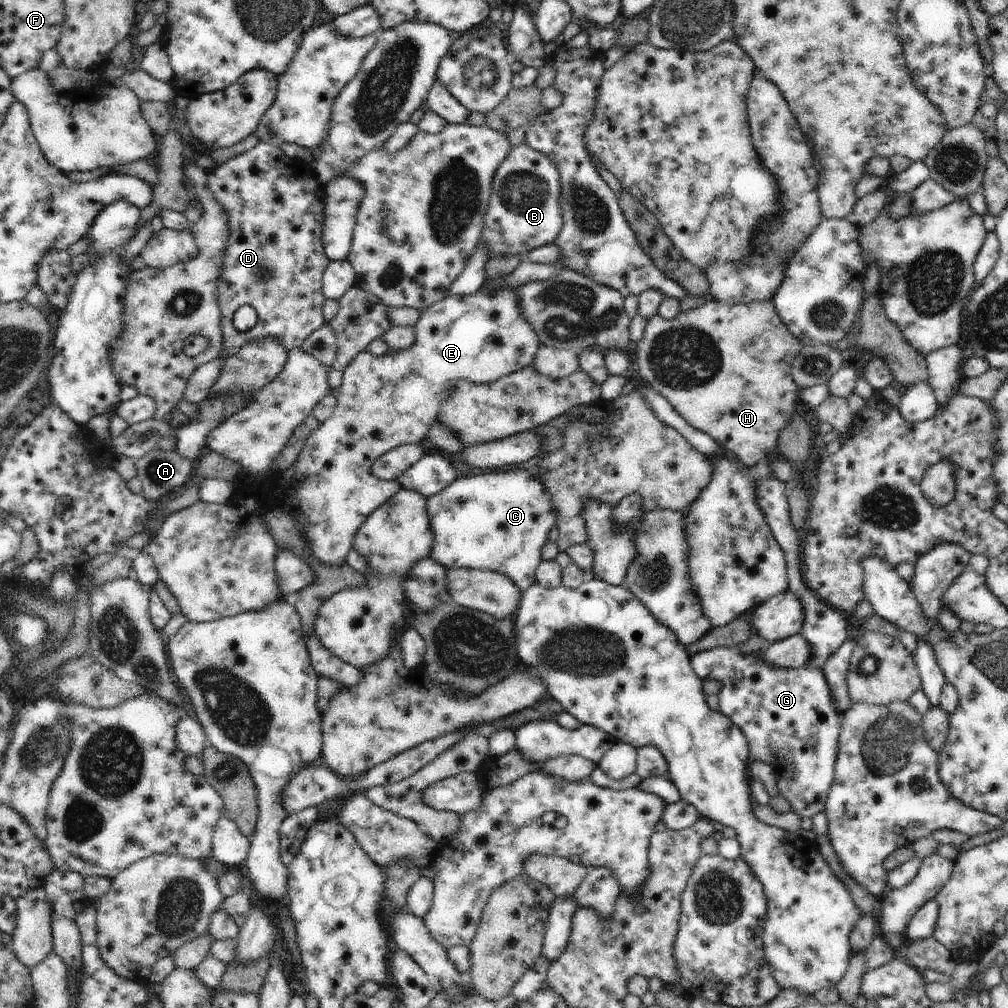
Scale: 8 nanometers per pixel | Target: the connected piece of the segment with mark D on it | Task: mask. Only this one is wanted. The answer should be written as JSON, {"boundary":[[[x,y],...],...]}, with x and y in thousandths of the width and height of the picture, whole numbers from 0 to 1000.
{"boundary":[[[258,140],[243,153],[206,172],[206,188],[226,212],[228,234],[224,238],[220,270],[216,276],[221,341],[218,355],[224,358],[250,337],[274,335],[287,349],[300,344],[312,327],[322,321],[318,278],[328,259],[321,251],[319,232],[322,214],[322,185],[299,158],[284,155],[280,147]]]}

